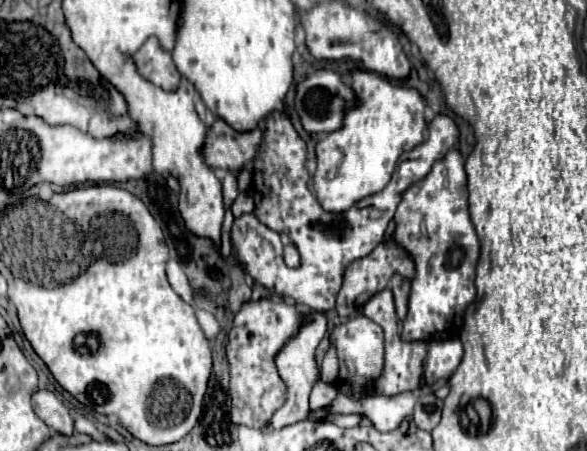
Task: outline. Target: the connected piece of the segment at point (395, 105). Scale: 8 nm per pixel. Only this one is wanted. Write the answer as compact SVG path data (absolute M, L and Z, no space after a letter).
M369 71L353 73L351 87L361 101L357 103L355 109L351 109L345 115L343 129L329 133L323 141L317 143L317 171L313 177L313 189L315 189L315 197L321 203L321 207L331 213L343 213L351 205L361 201L363 197L379 193L391 179L399 155L403 151L411 151L413 147L417 147L423 141L425 101L415 89L407 89L403 85L397 85L397 83L385 79L377 73L369 73Z

